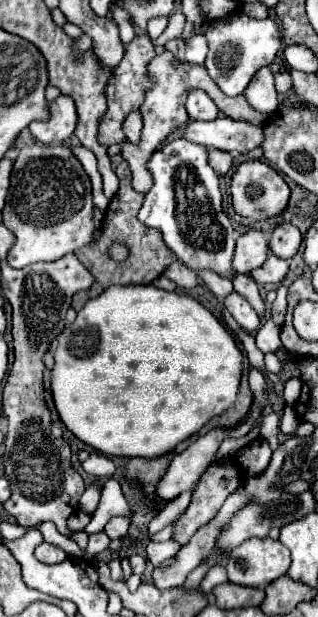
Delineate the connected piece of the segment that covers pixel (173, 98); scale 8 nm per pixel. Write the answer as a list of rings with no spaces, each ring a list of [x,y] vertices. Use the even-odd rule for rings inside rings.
[[[163,52],[159,56],[155,56],[149,64],[149,72],[153,74],[155,78],[155,86],[151,90],[147,90],[147,96],[145,96],[145,102],[141,106],[141,116],[143,116],[143,134],[141,134],[141,144],[135,146],[131,142],[123,142],[123,158],[129,162],[131,166],[131,172],[133,172],[133,188],[141,194],[147,192],[147,188],[153,186],[153,180],[151,180],[151,174],[147,170],[147,160],[151,158],[151,154],[155,152],[155,148],[179,126],[183,126],[187,122],[187,110],[185,110],[185,98],[187,98],[187,92],[191,92],[193,88],[201,88],[205,90],[211,100],[217,104],[219,112],[233,118],[233,120],[243,120],[243,122],[249,122],[249,124],[255,124],[255,126],[261,126],[265,124],[267,116],[253,110],[245,96],[235,96],[235,98],[229,98],[221,92],[221,88],[209,78],[207,70],[197,66],[197,64],[187,64],[187,62],[177,62],[175,64],[175,56],[171,52]]]

